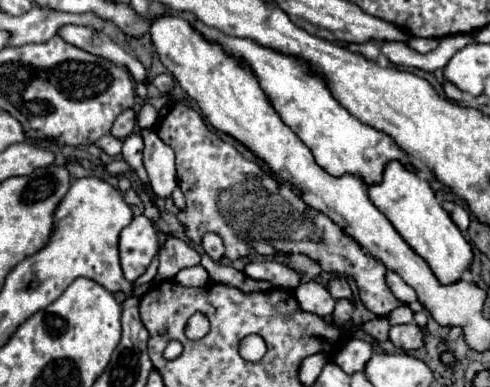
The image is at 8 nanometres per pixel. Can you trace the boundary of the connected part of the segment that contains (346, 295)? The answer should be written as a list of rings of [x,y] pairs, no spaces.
[[[344,278],[332,280],[330,286],[328,286],[328,290],[330,290],[330,294],[332,294],[336,300],[350,300],[350,302],[354,304],[354,294],[352,294],[352,290],[350,290],[350,286],[348,286],[348,282],[346,282]]]

